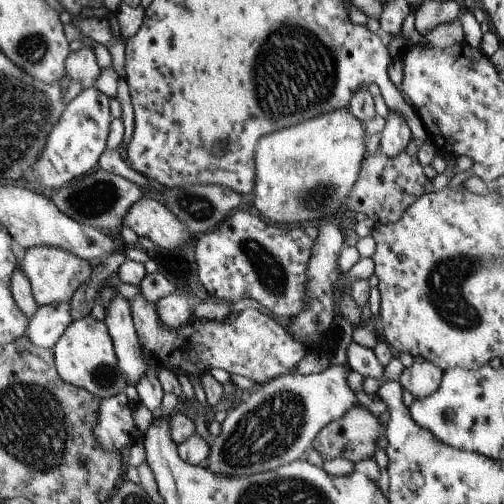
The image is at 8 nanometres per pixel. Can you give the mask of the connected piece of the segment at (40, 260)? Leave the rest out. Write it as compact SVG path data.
M35 246L28 250L18 250L17 268L24 272L24 276L30 280L31 290L38 307L46 304L58 304L58 302L68 302L73 297L74 292L88 282L92 273L92 266L88 260L82 260L74 256L72 252L66 252L62 248L52 248L51 246Z

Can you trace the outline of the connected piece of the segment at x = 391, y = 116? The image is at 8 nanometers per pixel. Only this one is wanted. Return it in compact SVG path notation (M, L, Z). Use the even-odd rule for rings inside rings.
M390 111L385 120L386 124L382 130L379 147L386 158L388 156L396 158L398 154L402 154L406 150L408 142L413 139L413 134L406 124L406 120L398 112Z

